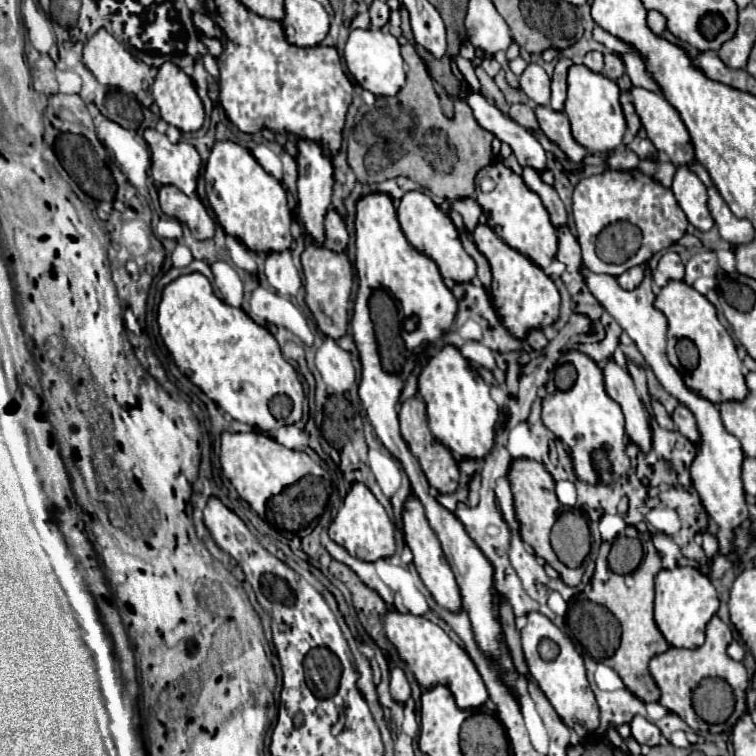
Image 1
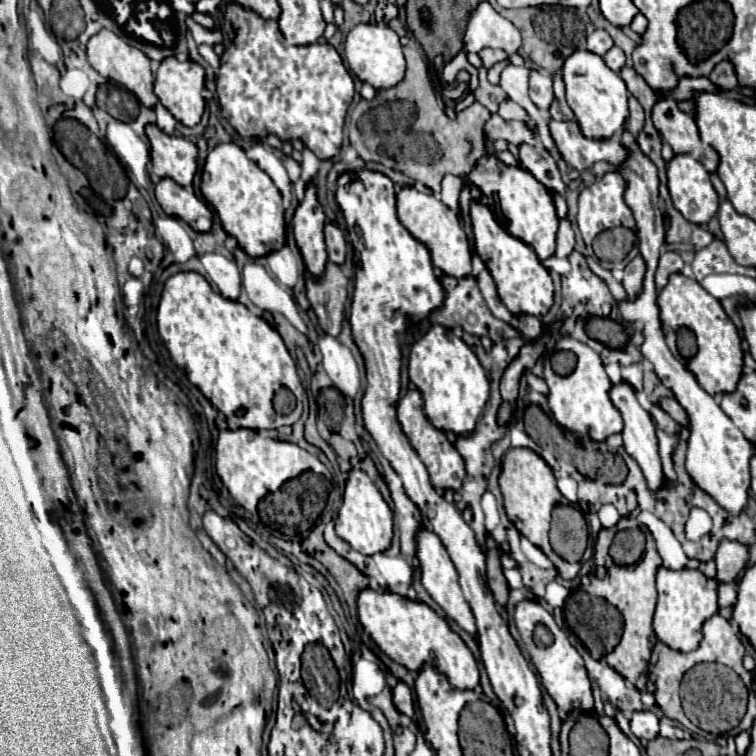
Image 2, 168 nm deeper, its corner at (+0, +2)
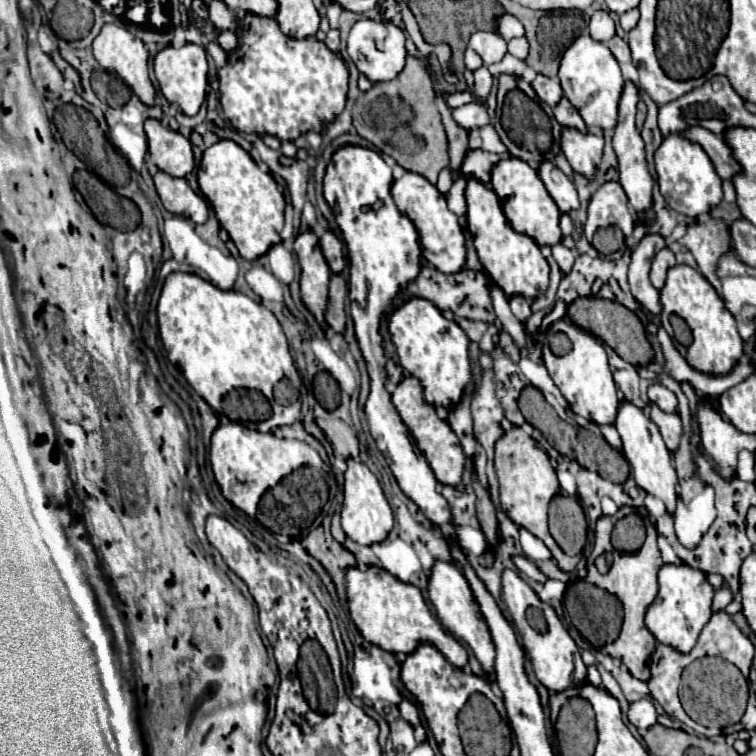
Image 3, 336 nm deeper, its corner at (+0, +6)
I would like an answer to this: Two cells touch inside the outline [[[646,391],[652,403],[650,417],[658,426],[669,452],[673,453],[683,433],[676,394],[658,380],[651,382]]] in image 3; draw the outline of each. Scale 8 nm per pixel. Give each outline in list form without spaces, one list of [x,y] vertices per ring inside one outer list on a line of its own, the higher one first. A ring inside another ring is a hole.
[[[660,381],[651,382],[646,389],[648,398],[652,404],[658,405],[666,413],[676,413],[678,409],[678,400],[676,394],[667,389]]]
[[[652,404],[651,408],[650,417],[658,426],[666,447],[669,452],[675,452],[683,433],[679,414],[677,412],[666,413],[656,404]]]

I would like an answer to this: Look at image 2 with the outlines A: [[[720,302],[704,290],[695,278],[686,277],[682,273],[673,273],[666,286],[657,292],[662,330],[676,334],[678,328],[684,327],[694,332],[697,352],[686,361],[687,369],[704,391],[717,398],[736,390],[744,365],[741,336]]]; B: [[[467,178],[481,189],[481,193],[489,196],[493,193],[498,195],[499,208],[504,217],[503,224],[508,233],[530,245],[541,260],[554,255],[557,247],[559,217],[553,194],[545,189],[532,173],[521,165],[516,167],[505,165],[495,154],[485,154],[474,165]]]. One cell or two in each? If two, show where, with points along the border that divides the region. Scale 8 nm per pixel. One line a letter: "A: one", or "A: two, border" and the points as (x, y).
A: one
B: one

